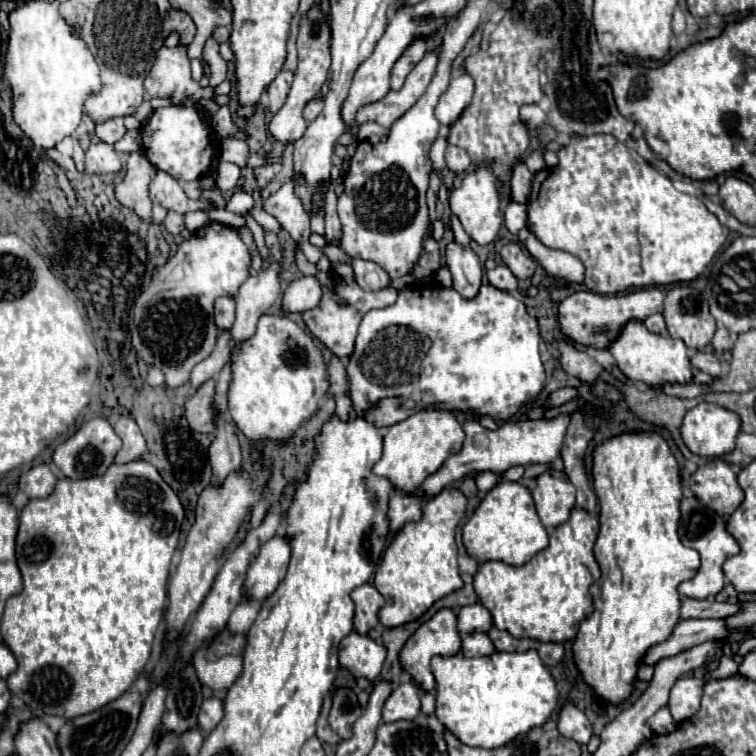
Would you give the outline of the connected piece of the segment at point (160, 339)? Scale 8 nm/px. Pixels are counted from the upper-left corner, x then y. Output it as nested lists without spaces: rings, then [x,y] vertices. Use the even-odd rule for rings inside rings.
[[[209,222],[207,226],[193,232],[191,238],[185,240],[163,266],[155,268],[151,284],[139,294],[133,306],[131,346],[147,366],[155,366],[165,374],[165,384],[169,388],[183,386],[189,380],[193,366],[197,366],[211,354],[213,344],[205,344],[205,340],[215,340],[219,334],[219,328],[215,326],[213,320],[213,302],[217,296],[235,296],[239,286],[249,276],[247,274],[249,266],[251,266],[249,250],[241,242],[237,230],[217,222]]]

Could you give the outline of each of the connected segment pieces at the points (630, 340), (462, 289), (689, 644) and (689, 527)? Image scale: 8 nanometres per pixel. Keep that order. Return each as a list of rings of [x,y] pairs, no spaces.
[[[629,320],[607,350],[613,354],[617,368],[629,380],[645,382],[649,386],[661,386],[665,382],[689,382],[693,376],[693,366],[689,362],[687,346],[683,344],[683,340],[647,332],[647,328],[643,328],[643,322],[639,320]]]
[[[453,240],[445,248],[445,260],[447,266],[451,266],[449,270],[453,276],[453,288],[463,298],[473,298],[483,278],[483,268],[477,254],[471,250],[471,246],[461,246]]]
[[[719,618],[719,620],[681,620],[663,644],[655,644],[645,652],[641,664],[655,666],[663,658],[675,656],[675,654],[679,654],[687,648],[693,648],[705,640],[723,638],[727,634],[729,632],[725,628],[723,618]]]
[[[695,496],[683,498],[681,502],[681,526],[679,526],[679,538],[685,546],[693,548],[699,552],[701,556],[701,566],[695,574],[695,578],[685,580],[679,584],[679,594],[685,594],[687,598],[697,598],[697,600],[705,600],[709,596],[715,596],[723,590],[723,562],[729,556],[735,556],[739,552],[739,544],[735,542],[735,538],[727,532],[725,522],[719,514],[711,512],[709,508],[705,508]]]

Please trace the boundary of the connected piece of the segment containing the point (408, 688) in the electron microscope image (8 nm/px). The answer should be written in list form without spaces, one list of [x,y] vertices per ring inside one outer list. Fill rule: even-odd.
[[[413,682],[399,684],[383,706],[383,722],[397,722],[397,720],[415,720],[419,710],[419,688]]]

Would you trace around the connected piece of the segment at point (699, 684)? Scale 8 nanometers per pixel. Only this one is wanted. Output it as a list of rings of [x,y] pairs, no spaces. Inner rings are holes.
[[[695,676],[679,678],[675,682],[675,686],[671,688],[671,696],[669,696],[669,704],[667,706],[671,710],[671,716],[677,722],[683,722],[683,720],[691,718],[699,710],[703,686],[705,686],[705,682],[695,678]]]

